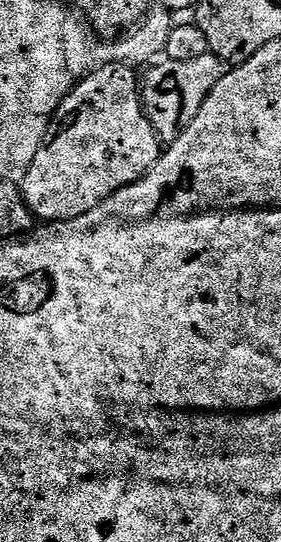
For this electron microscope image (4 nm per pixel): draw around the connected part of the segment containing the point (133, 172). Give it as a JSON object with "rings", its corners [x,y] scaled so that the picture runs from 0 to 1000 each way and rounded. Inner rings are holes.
{"rings":[[[427,116],[413,120],[356,120],[331,135],[310,137],[288,149],[270,151],[260,166],[231,177],[224,190],[203,199],[203,210],[192,212],[189,223],[174,231],[167,249],[153,256],[135,282],[125,284],[125,295],[110,301],[110,308],[96,308],[89,325],[78,327],[68,336],[68,347],[82,360],[82,367],[135,410],[185,411],[192,408],[249,408],[281,397],[310,397],[310,389],[352,382],[352,375],[367,375],[395,360],[409,360],[409,352],[445,349],[466,338],[480,338],[495,328],[512,327],[544,303],[573,292],[580,264],[559,255],[552,234],[537,234],[537,227],[516,210],[516,199],[502,196],[495,142],[484,142],[473,135],[484,133],[477,133],[463,122]]]}

